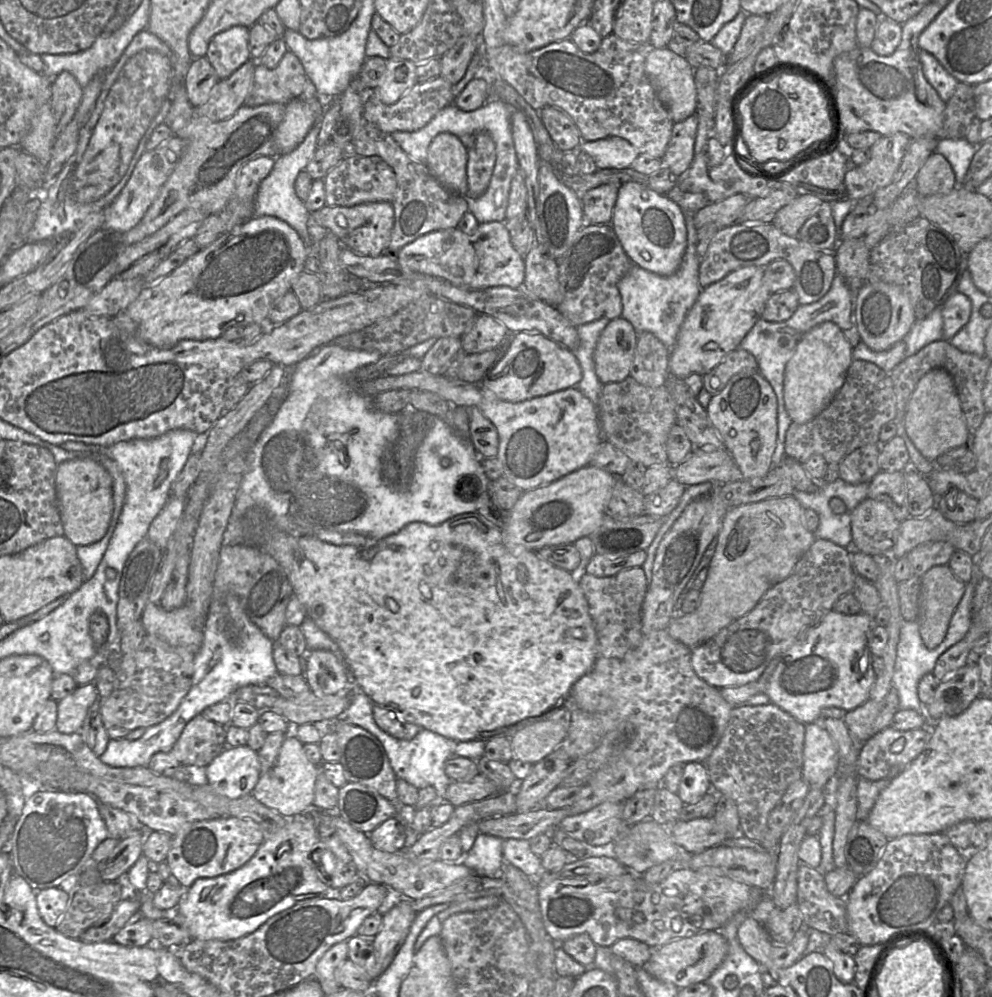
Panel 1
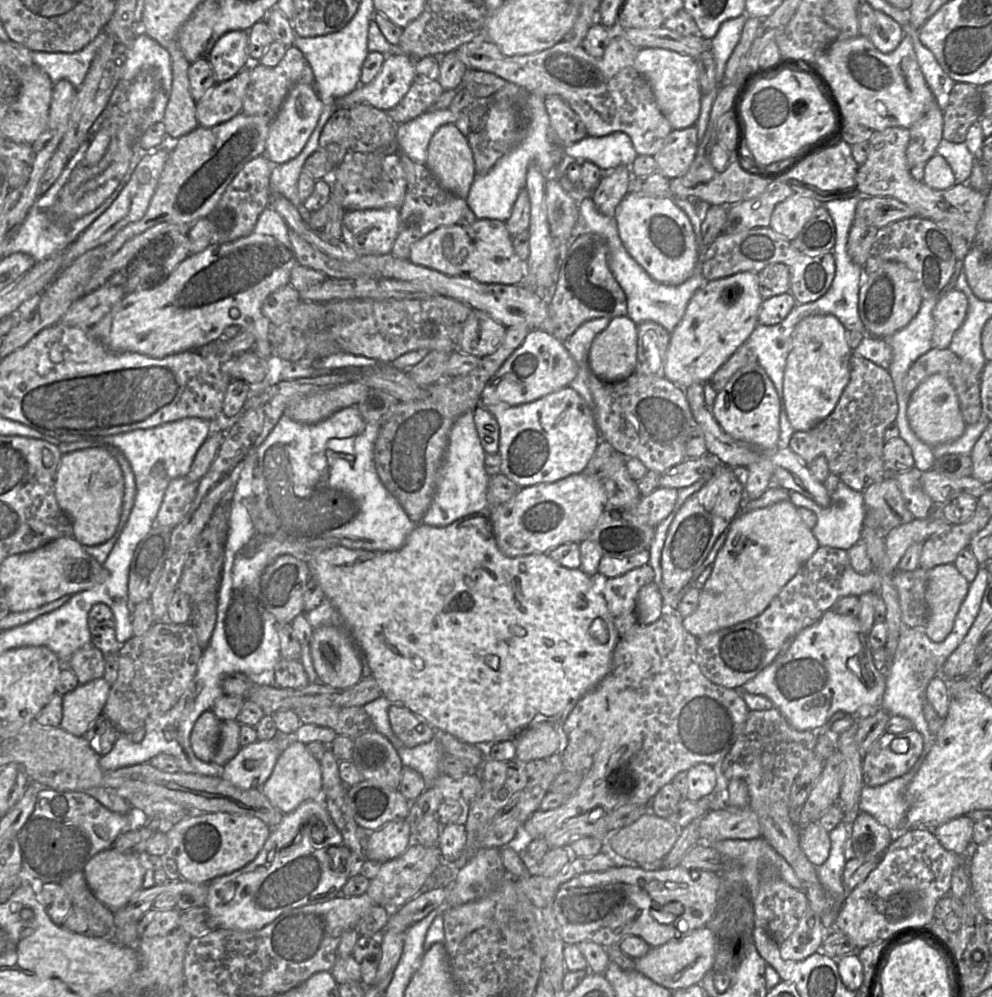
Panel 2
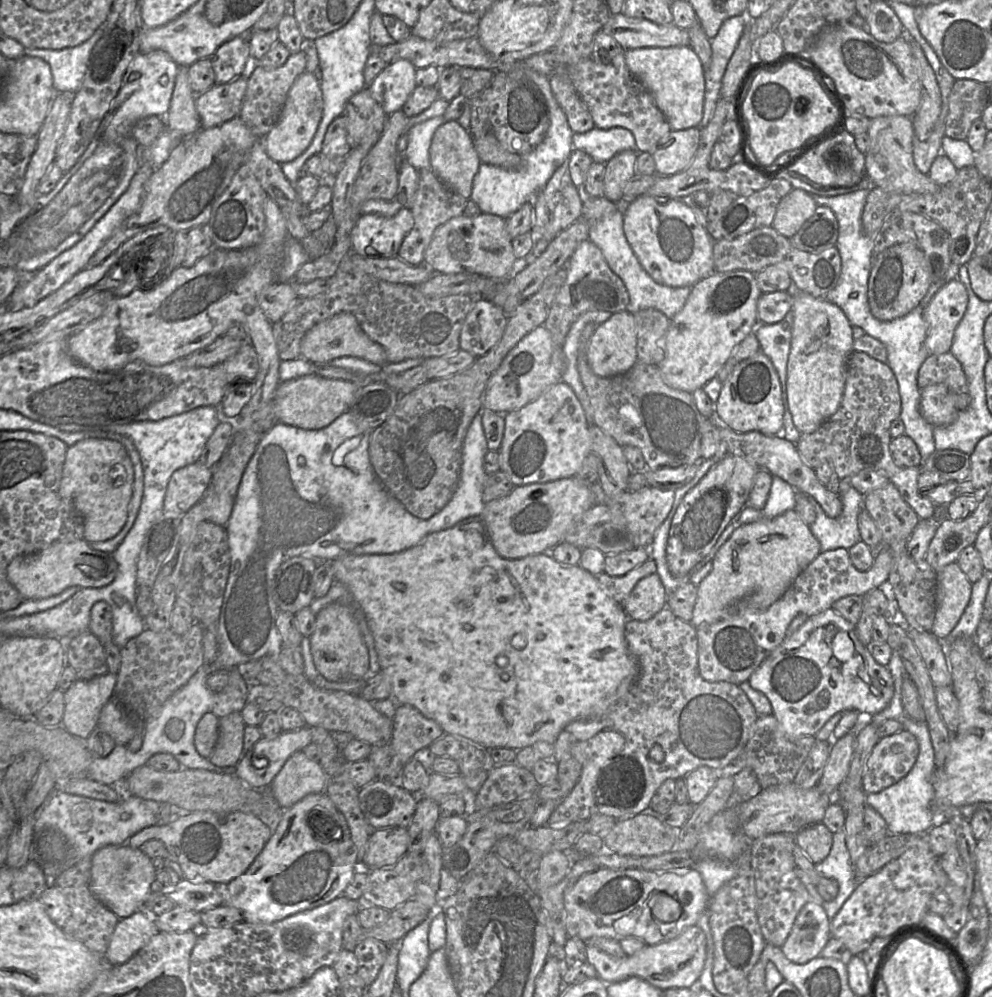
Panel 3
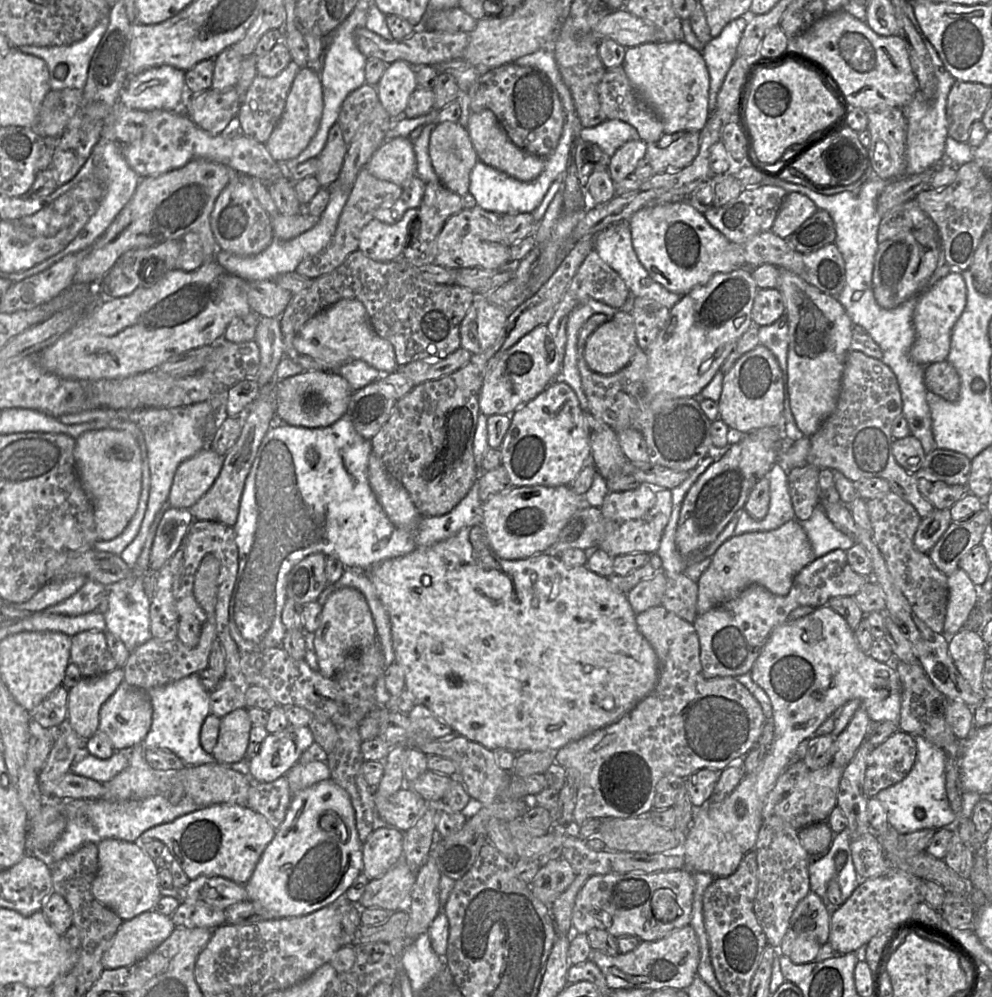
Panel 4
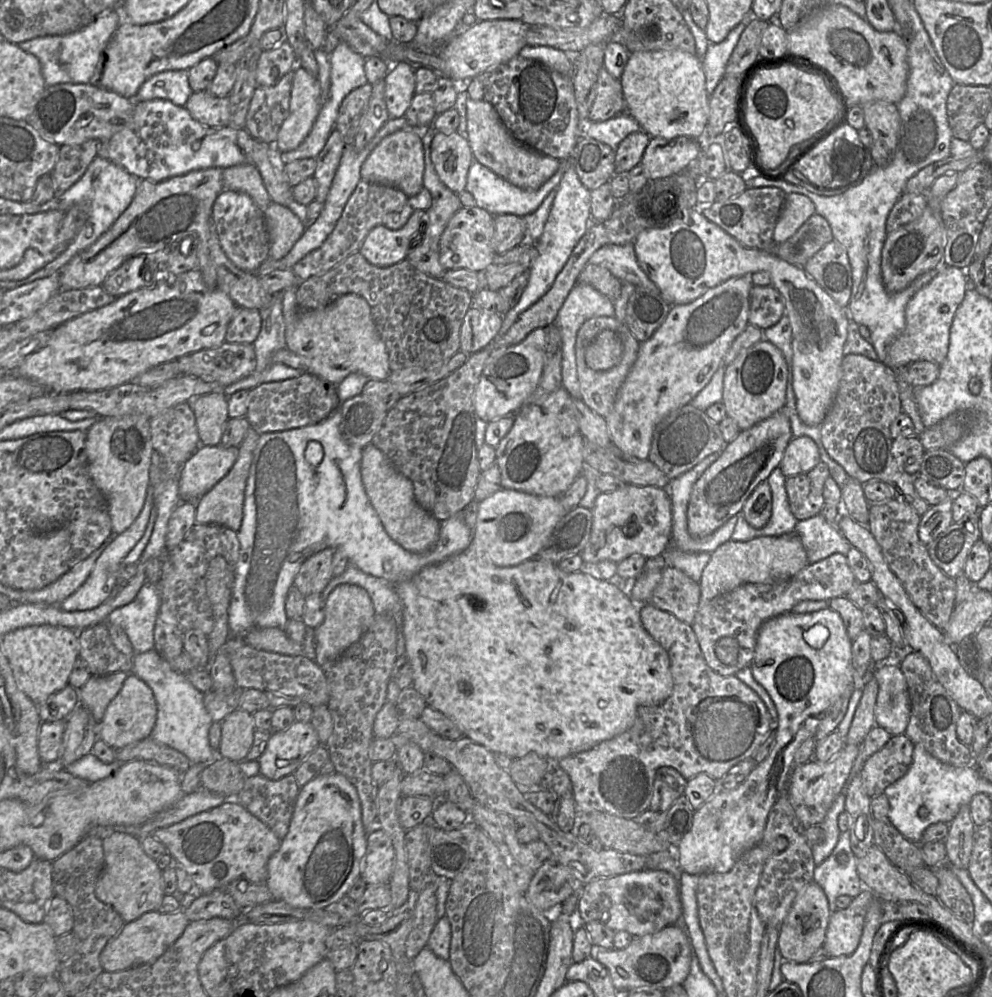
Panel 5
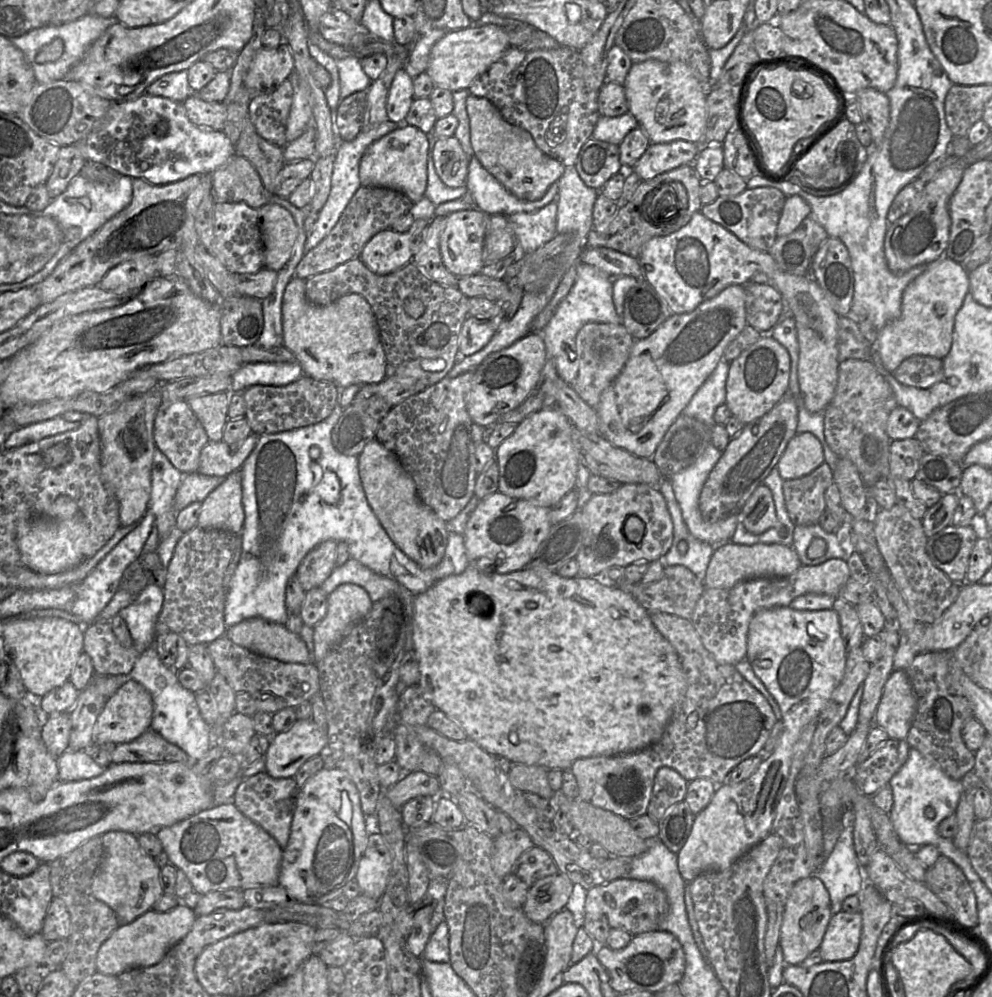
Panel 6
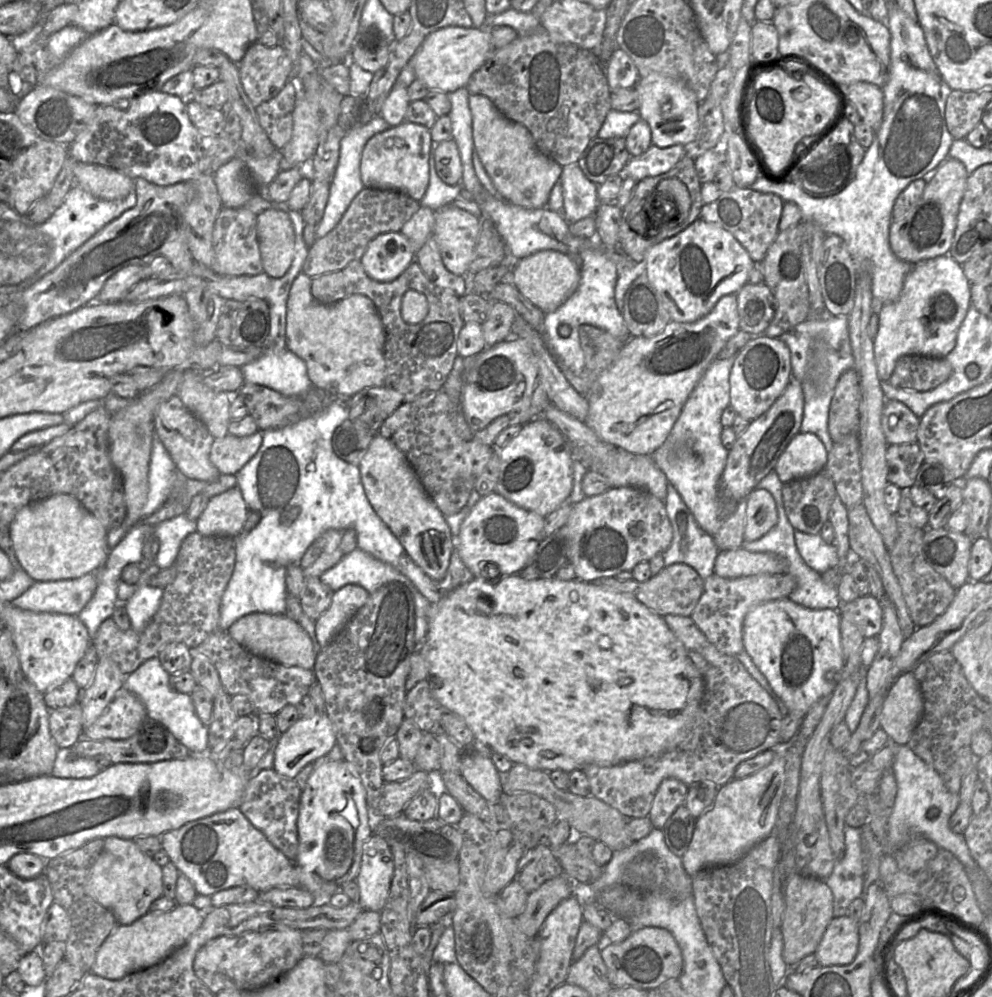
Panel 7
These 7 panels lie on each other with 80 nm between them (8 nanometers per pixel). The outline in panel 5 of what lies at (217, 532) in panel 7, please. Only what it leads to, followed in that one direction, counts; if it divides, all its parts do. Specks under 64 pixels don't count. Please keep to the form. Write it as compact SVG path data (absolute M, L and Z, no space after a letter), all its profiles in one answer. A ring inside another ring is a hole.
M253 428L248 430L243 441L238 446L238 457L230 471L195 502L195 522L197 524L218 524L235 532L239 530L243 518L246 482L259 437L260 435Z

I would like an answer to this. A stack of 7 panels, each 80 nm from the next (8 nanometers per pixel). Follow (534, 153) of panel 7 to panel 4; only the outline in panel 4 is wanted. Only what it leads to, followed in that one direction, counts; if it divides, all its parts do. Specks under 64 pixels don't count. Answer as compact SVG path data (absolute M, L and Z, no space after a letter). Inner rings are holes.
M484 109L477 113L471 113L467 130L478 160L486 165L522 182L535 180L543 171L545 166L544 157L528 153L513 144L491 110Z

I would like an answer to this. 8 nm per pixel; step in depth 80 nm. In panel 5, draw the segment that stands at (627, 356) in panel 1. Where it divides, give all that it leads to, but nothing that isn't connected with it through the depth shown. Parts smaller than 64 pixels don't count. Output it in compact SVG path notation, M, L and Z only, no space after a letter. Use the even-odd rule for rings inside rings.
M603 330L587 346L585 361L594 371L608 371L620 362L622 354L619 335L612 330Z

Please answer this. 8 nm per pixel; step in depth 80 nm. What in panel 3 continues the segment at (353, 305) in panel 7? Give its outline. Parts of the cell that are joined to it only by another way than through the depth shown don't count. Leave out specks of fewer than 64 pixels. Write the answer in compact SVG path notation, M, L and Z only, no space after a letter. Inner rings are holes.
M339 313L313 326L303 337L300 345L301 358L313 364L328 364L343 356L357 357L376 365L383 366L387 355L383 346L369 338L361 329L357 319L351 313Z

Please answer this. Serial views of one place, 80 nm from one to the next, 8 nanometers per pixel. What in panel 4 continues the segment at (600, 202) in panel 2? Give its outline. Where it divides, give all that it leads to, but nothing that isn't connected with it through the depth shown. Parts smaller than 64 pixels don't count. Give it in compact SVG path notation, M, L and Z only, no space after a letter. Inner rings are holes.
M641 139L623 144L610 157L607 171L614 185L633 173L637 163L646 154L647 143Z

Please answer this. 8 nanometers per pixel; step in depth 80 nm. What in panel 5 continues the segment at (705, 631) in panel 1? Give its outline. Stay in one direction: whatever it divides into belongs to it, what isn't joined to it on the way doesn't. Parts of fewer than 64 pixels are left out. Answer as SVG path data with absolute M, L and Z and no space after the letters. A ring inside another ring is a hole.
M794 531L780 536L761 536L740 542L729 540L713 553L699 581L701 602L710 601L745 583L785 582L805 568L806 550L800 536Z

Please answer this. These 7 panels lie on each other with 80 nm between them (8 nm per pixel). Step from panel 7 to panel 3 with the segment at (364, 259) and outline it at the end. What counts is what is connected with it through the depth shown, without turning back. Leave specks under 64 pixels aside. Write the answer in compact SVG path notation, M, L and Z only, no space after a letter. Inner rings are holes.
M409 208L392 217L362 214L351 231L352 252L364 257L393 257L414 225Z

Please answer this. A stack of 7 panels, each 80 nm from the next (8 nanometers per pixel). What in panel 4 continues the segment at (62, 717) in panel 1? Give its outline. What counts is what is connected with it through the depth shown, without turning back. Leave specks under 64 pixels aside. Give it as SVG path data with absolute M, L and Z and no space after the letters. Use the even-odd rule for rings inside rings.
M123 668L91 678L82 678L69 689L67 721L74 731L88 740L98 732L102 705L124 679Z

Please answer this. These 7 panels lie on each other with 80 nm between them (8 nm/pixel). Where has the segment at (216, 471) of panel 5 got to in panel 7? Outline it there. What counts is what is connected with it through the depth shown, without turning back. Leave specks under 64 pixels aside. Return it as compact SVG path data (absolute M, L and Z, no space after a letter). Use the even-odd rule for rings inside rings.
M257 431L256 433L237 437L227 434L223 438L215 438L210 449L209 458L211 463L223 475L234 475L257 453L262 444L263 433Z

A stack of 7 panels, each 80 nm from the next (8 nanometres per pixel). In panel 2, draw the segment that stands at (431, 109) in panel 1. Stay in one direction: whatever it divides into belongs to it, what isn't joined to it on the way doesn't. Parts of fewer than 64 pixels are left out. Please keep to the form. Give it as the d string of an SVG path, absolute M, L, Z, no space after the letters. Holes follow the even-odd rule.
M438 80L425 83L414 81L402 100L386 111L387 115L395 125L407 123L427 112L444 91Z

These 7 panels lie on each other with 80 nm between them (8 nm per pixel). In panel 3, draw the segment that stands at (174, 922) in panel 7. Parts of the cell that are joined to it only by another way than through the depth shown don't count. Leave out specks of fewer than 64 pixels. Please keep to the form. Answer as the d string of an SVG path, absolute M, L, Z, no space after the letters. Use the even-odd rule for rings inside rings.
M137 911L120 919L110 939L105 958L109 966L126 963L159 932L150 913Z

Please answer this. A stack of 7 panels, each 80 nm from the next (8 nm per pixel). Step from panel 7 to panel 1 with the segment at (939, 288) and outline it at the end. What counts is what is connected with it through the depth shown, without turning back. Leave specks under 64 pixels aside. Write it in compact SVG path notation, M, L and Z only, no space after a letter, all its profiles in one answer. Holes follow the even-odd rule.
M956 293L944 304L943 317L943 340L950 341L969 321L971 316L971 302L969 298Z

